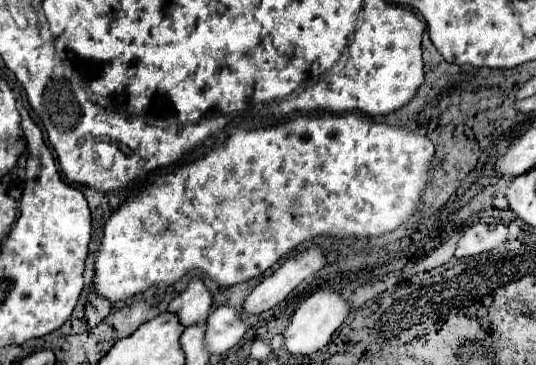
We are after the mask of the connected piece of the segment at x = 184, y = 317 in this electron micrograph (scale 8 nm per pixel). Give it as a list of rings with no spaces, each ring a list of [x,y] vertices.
[[[191,280],[187,290],[173,298],[173,302],[169,304],[169,312],[179,318],[181,326],[193,326],[207,320],[211,304],[213,300],[205,284],[201,280]]]

